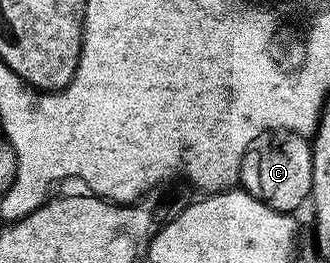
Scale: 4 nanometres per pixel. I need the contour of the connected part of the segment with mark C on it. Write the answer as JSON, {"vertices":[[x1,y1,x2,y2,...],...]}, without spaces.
{"vertices":[[275,132,256,138,243,155,239,184,254,198,270,205,276,212,293,214,311,198,313,187,313,153,304,135]]}

